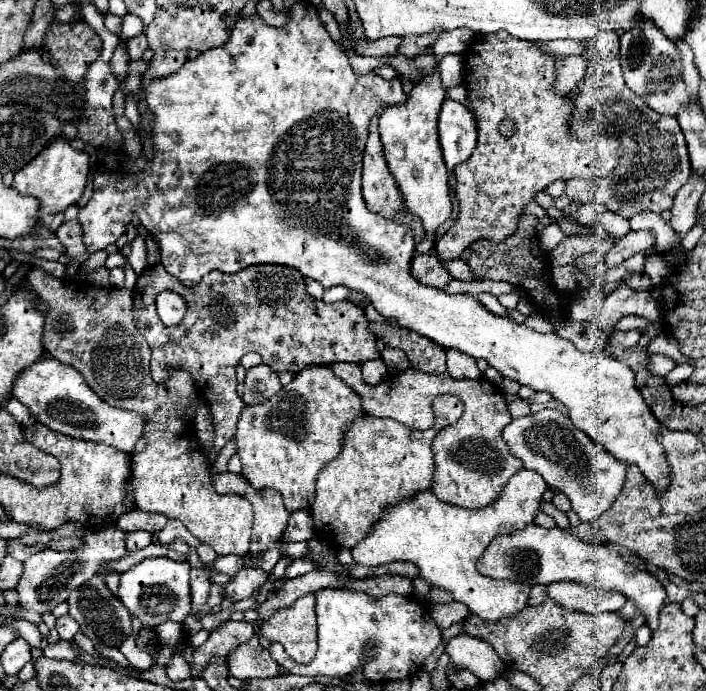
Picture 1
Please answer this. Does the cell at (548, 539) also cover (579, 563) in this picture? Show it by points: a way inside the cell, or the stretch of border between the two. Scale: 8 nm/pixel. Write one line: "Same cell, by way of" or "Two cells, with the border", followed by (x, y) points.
Same cell, by way of (569, 555)

